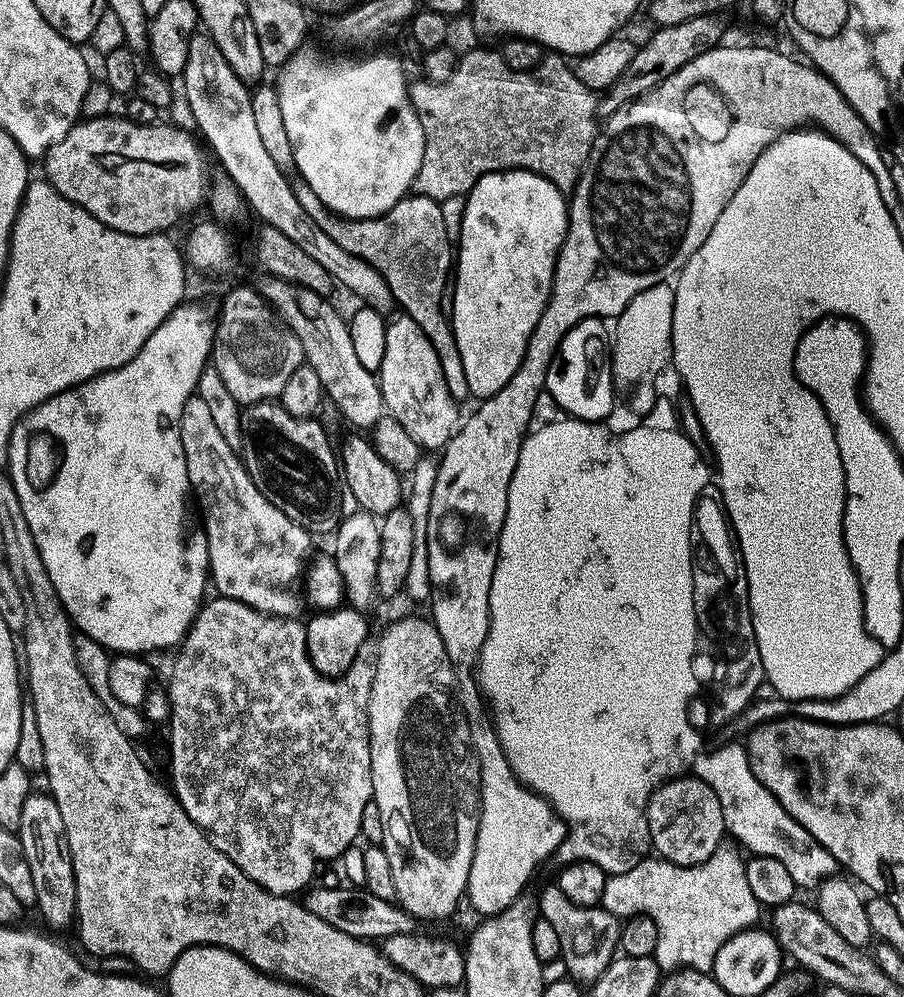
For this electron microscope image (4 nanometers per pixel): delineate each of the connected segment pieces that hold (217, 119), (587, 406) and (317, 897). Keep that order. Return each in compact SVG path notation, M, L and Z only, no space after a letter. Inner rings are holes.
M196 34L190 40L182 83L188 108L203 134L201 137L206 144L208 142L207 147L213 155L216 154L223 166L223 173L238 186L253 215L256 214L263 225L285 234L290 242L301 247L332 276L339 287L344 286L360 298L365 307L385 316L389 315L390 310L396 306L393 292L377 271L332 242L304 211L293 191L291 179L284 174L285 169L274 162L263 145L257 129L249 85L242 78L238 78L238 74L234 74L230 62L222 58L222 50L218 50L211 36Z
M596 317L579 323L563 339L550 370L547 372L545 391L571 419L588 423L605 423L614 412L616 381L611 366L610 330L603 319Z
M343 887L311 889L304 898L305 908L335 929L350 934L350 938L355 940L383 942L395 935L411 935L417 931L418 921L405 908L400 907L399 903L382 901L359 887Z

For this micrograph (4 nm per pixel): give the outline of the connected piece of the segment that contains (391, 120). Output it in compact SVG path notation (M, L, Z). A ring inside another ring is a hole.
M304 46L292 56L287 65L279 69L280 81L274 84L278 98L282 102L283 121L290 136L294 152L294 168L298 176L305 180L318 194L330 212L344 217L345 220L373 220L398 206L398 202L406 199L412 192L414 182L418 178L418 170L422 170L422 162L426 158L426 132L418 114L412 105L410 95L410 79L404 73L404 64L396 56L368 56L365 60L323 60L310 46Z

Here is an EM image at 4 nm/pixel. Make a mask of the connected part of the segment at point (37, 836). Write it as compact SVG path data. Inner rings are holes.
M34 792L28 797L18 835L33 875L37 909L40 908L48 923L70 928L77 908L77 879L62 812L51 795Z

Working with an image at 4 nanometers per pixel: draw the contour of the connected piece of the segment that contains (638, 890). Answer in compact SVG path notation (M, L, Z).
M721 847L695 870L682 869L661 858L646 859L634 866L634 870L609 879L602 907L618 918L631 918L641 914L654 918L654 923L658 926L658 950L655 960L665 973L681 970L711 973L716 967L718 950L722 950L722 946L726 946L730 938L755 929L762 913L759 900L750 890L745 857L735 847L732 848Z

